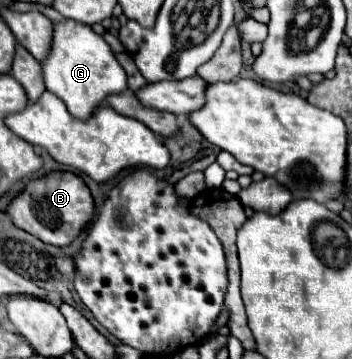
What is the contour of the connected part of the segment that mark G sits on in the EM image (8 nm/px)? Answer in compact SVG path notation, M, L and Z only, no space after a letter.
M71 19L53 23L51 51L43 59L41 69L47 91L55 93L77 119L87 119L109 93L121 93L127 89L127 75L119 61L115 61L115 55L105 39L91 27Z

